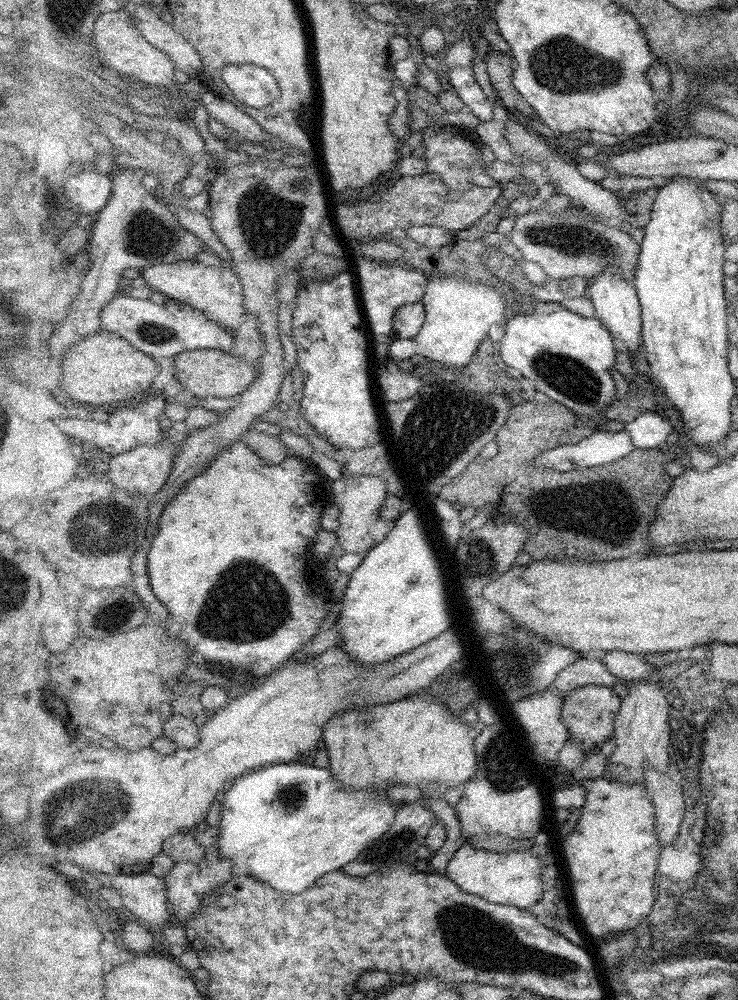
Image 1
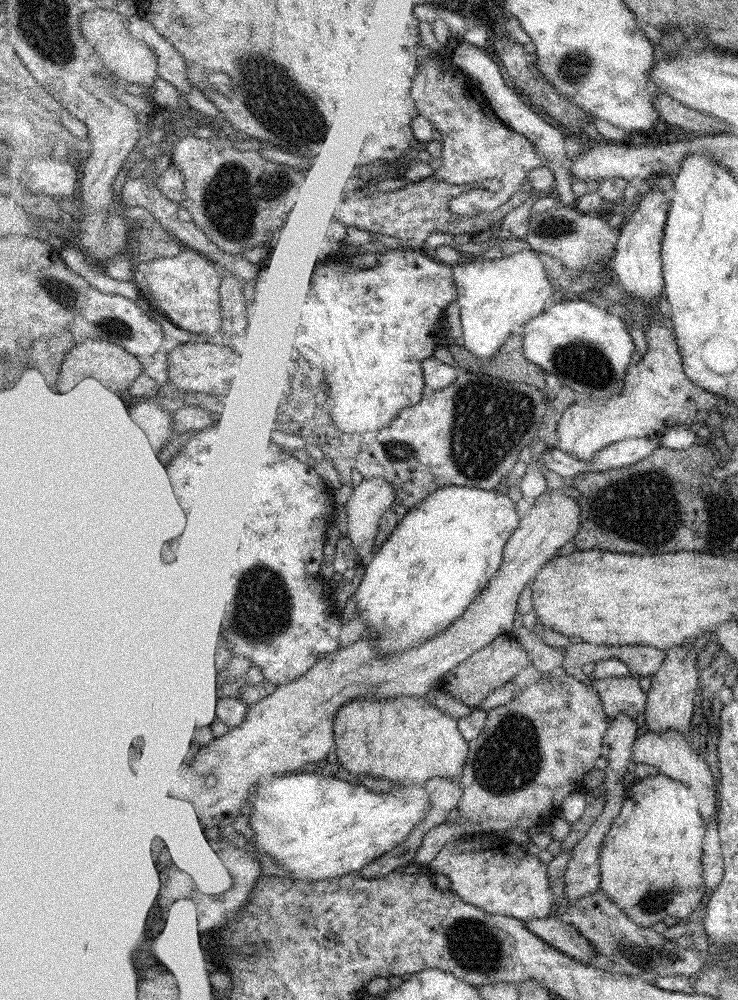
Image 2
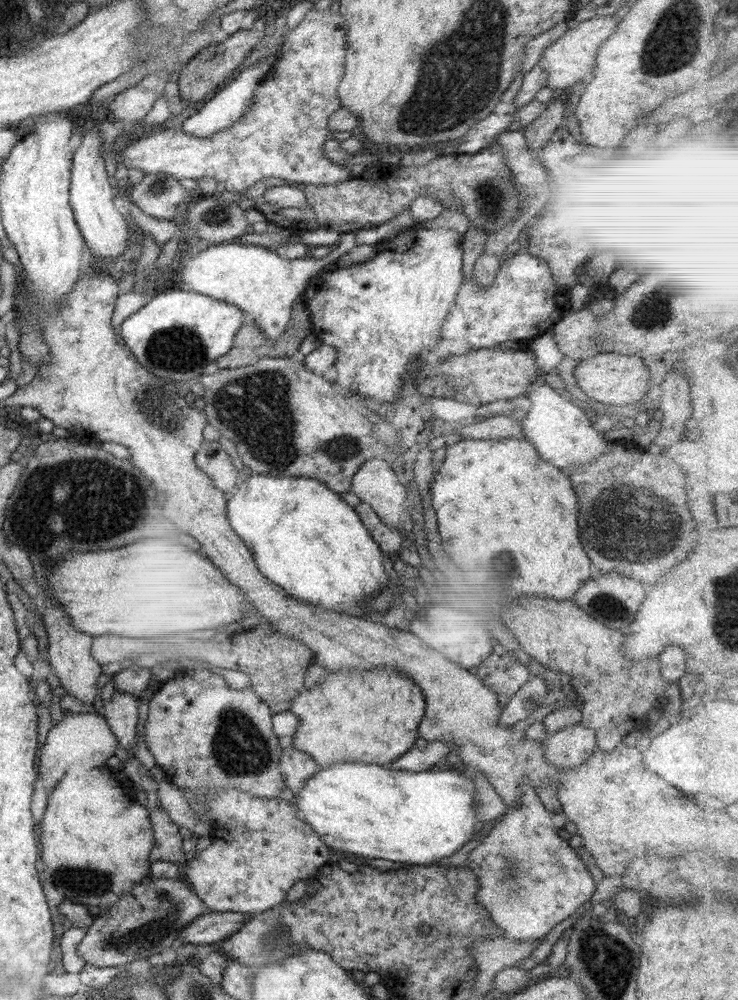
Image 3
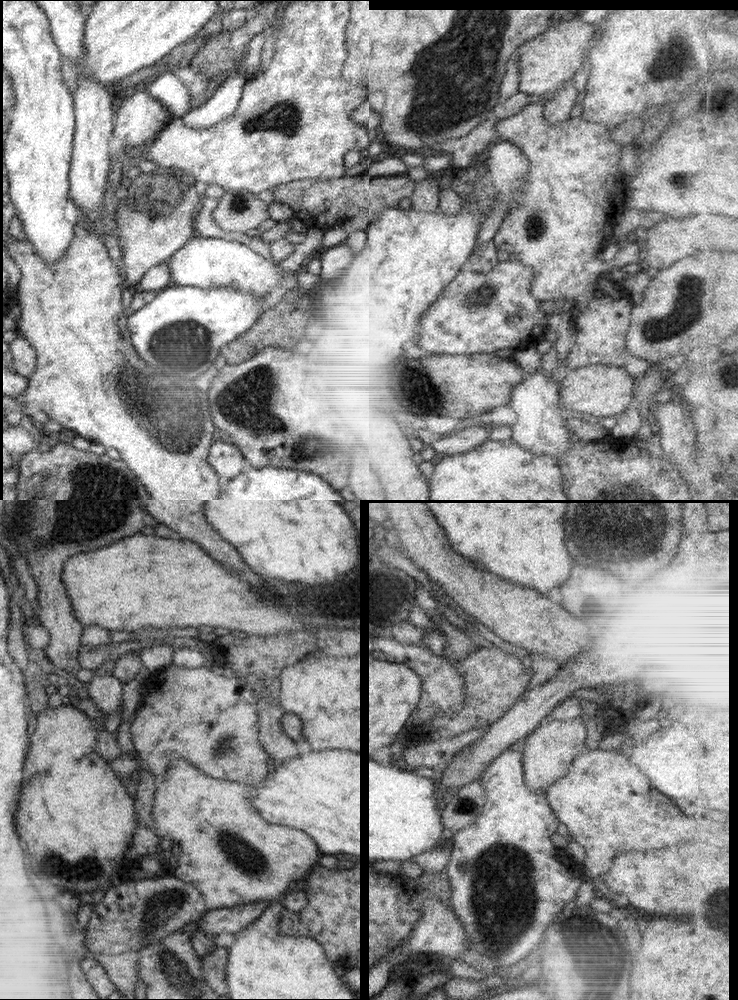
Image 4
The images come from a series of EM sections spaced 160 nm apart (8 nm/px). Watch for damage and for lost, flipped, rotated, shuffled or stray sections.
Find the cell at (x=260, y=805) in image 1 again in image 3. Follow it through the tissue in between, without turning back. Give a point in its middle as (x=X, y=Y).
(x=413, y=818)

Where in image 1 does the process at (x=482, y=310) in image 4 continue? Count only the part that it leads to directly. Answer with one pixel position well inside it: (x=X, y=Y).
(x=216, y=291)

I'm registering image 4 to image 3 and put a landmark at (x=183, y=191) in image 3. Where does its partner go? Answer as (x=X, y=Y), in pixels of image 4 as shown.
(x=185, y=192)

